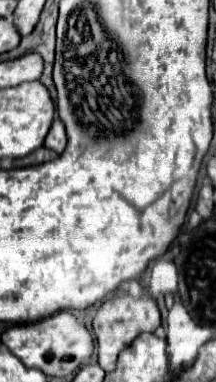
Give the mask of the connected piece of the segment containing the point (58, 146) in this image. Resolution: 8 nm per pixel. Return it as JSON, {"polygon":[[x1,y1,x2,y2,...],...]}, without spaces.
{"polygon":[[60,119,54,121,50,133,46,135,46,141,44,141,44,147,56,151,56,153,62,153,64,147,66,147,66,131,64,131,64,123]]}

